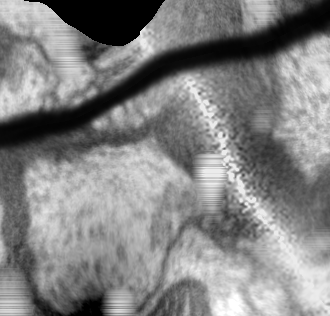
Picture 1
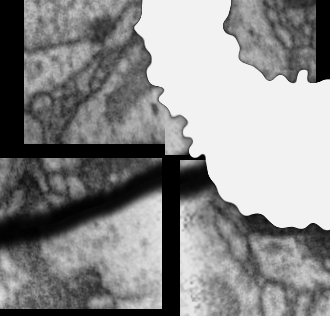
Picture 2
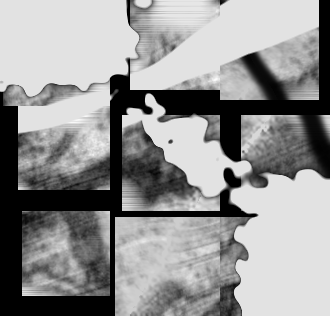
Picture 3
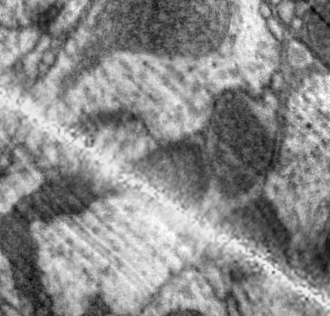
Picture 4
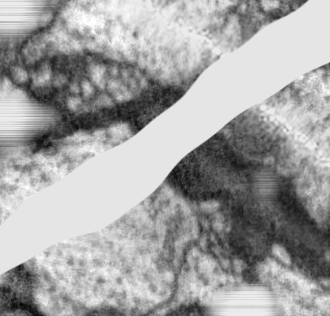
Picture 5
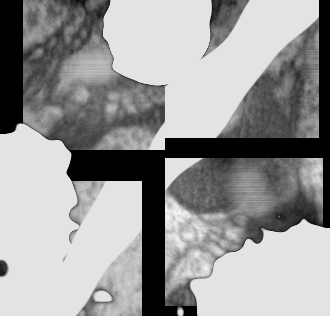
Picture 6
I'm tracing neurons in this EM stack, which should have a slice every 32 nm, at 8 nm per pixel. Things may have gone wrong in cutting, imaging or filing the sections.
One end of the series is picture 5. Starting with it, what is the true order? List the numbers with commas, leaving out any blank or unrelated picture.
5, 1, 3, 6, 4, 2

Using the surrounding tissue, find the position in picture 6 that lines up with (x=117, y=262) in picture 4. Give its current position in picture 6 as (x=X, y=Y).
(x=109, y=281)

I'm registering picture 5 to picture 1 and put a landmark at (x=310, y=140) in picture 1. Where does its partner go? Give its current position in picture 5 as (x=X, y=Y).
(x=312, y=175)

